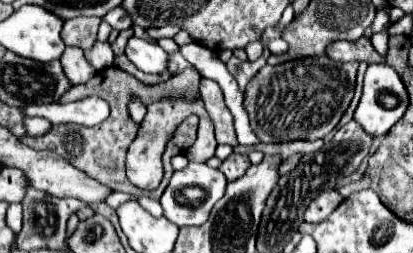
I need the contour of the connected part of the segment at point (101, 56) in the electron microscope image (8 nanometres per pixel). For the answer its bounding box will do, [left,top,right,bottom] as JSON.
[84,41,115,71]

